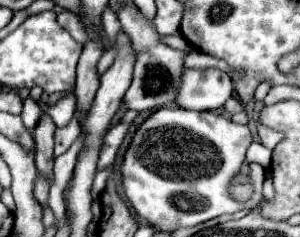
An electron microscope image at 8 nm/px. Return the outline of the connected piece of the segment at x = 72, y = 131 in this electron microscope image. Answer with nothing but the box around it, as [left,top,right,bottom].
[54,109,81,157]

